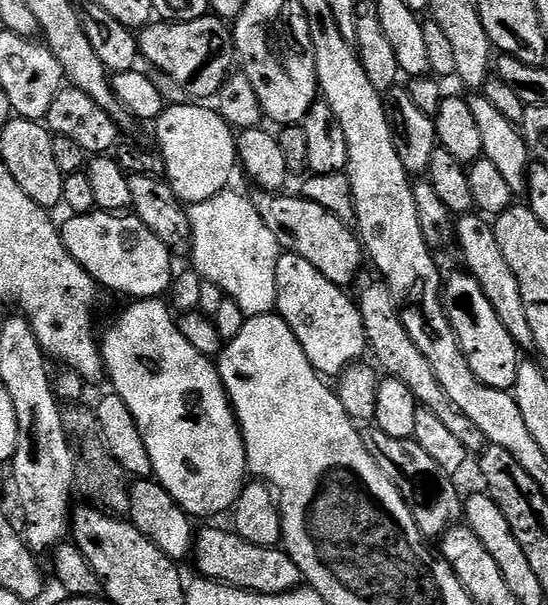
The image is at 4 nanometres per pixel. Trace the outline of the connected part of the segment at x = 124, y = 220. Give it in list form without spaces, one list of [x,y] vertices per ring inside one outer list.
[[[99,209],[93,212],[93,215],[76,215],[62,226],[64,247],[69,255],[73,255],[82,264],[101,288],[109,287],[120,295],[133,295],[131,298],[136,301],[152,301],[160,297],[163,291],[165,294],[171,288],[174,278],[174,256],[168,247],[158,241],[158,237],[154,237],[154,233],[150,233],[135,214],[109,213]]]

